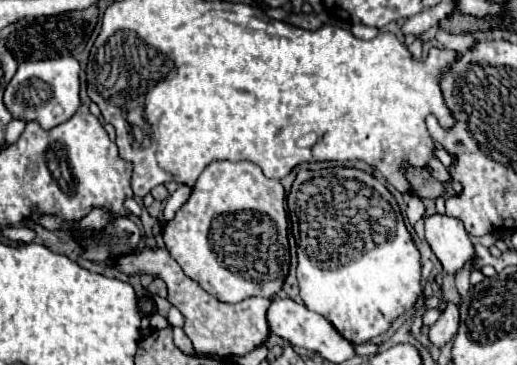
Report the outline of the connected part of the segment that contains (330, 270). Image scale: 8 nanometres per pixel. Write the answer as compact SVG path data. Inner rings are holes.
M325 168L297 172L287 196L287 210L297 218L297 280L303 304L323 316L349 342L361 344L383 334L389 324L413 308L421 288L421 260L411 234L403 224L401 210L391 192L371 174L357 168Z

